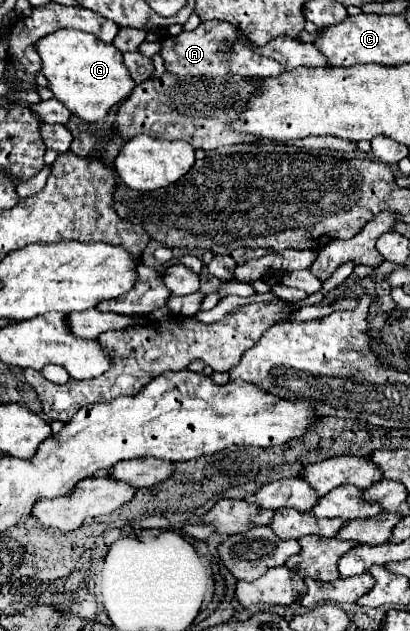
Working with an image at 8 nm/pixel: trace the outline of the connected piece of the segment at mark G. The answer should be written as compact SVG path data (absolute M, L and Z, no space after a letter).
M59 29L59 31L43 37L37 43L37 51L39 51L41 61L43 61L43 71L41 73L49 79L49 89L55 93L55 99L65 103L67 109L75 117L81 117L83 121L91 123L91 121L103 119L111 111L111 107L115 107L121 101L125 101L131 95L133 87L135 87L135 81L131 79L129 69L123 63L123 53L115 45L111 45L111 43L109 45L101 43L91 33L77 31L77 29Z

